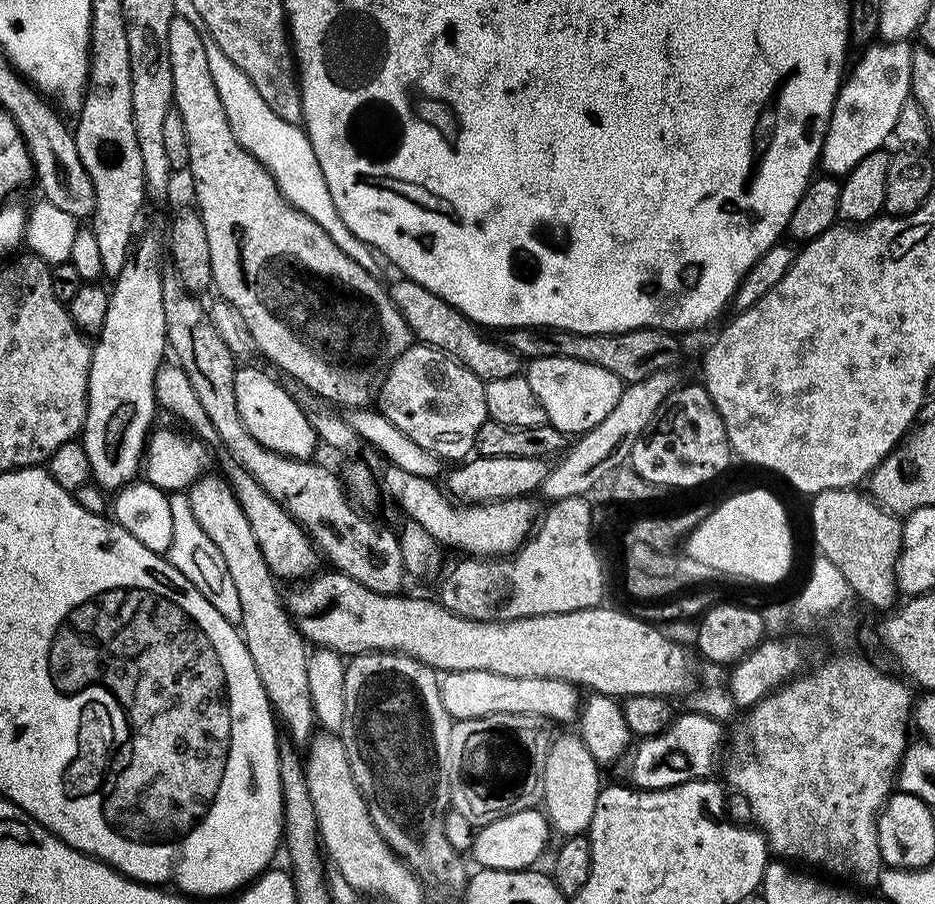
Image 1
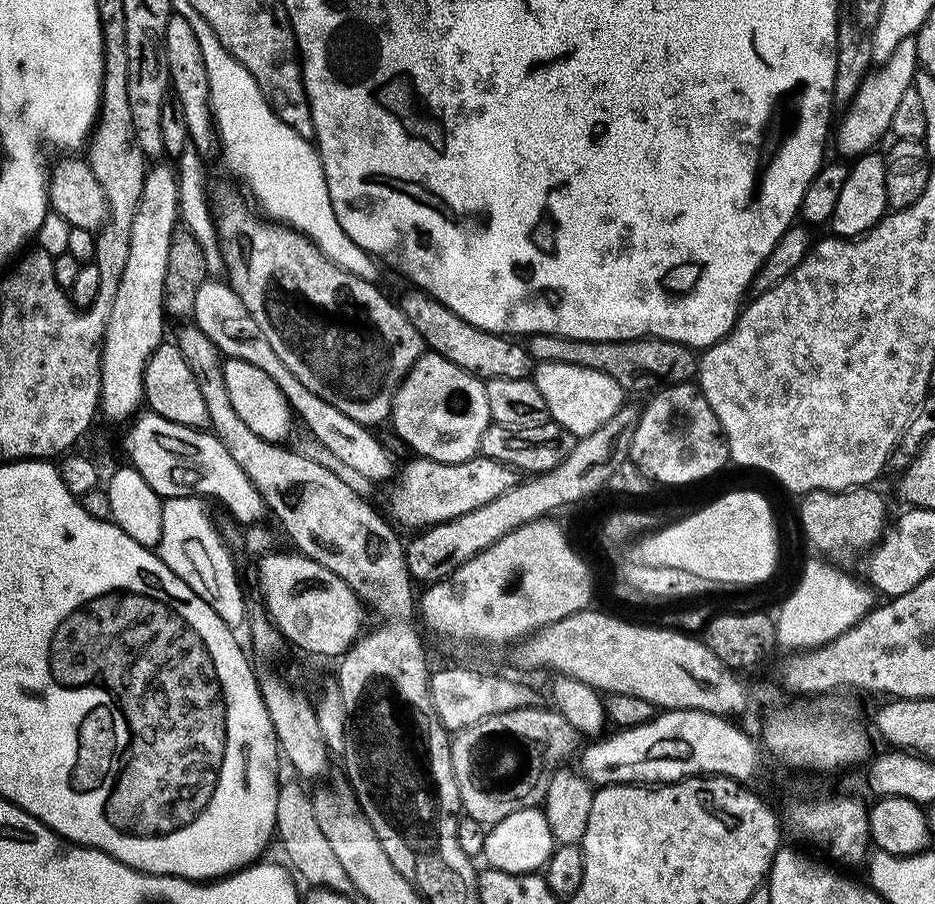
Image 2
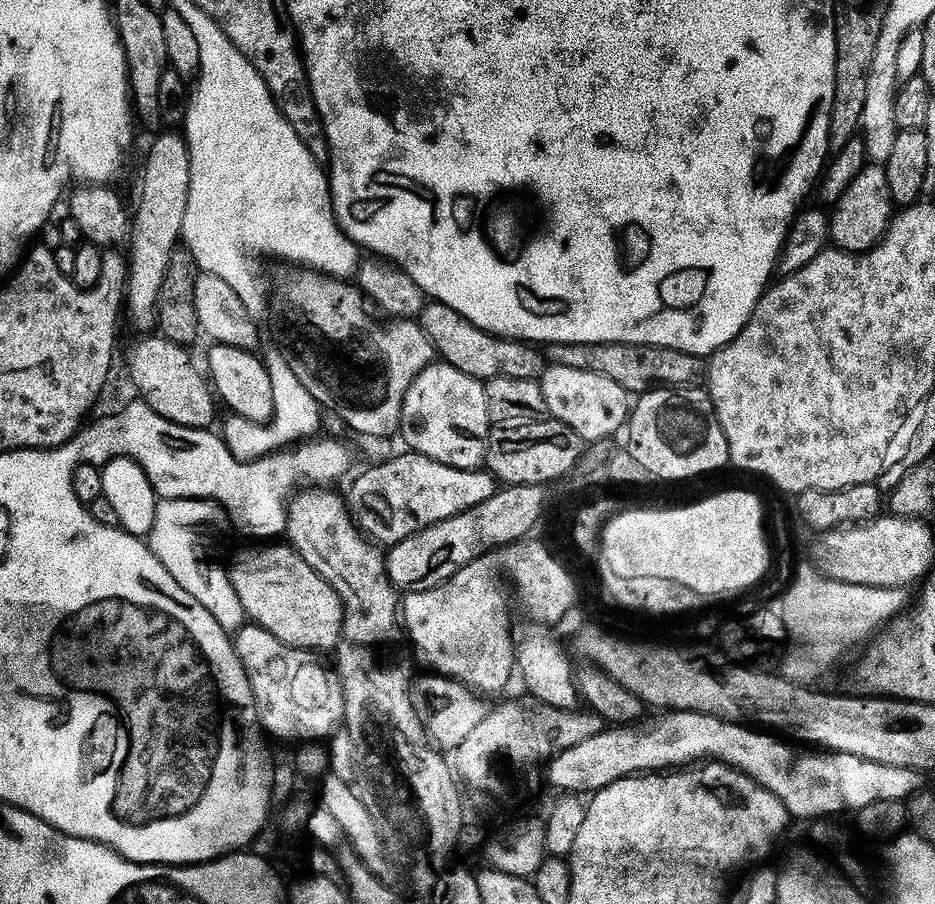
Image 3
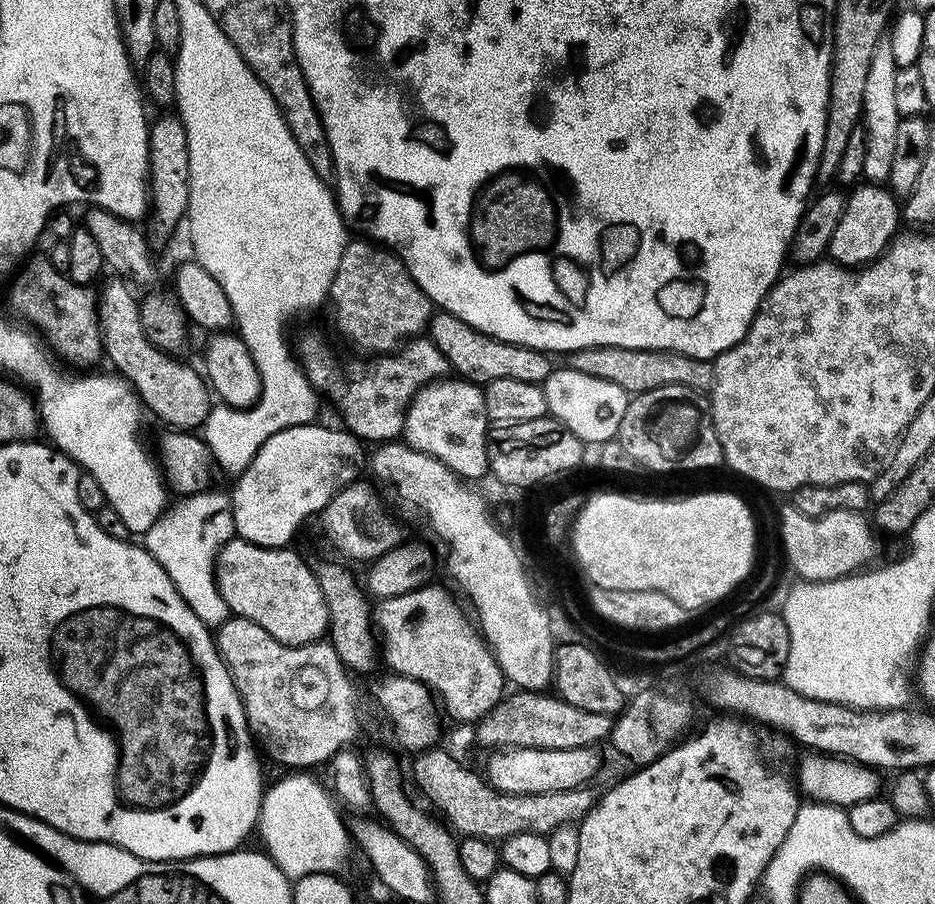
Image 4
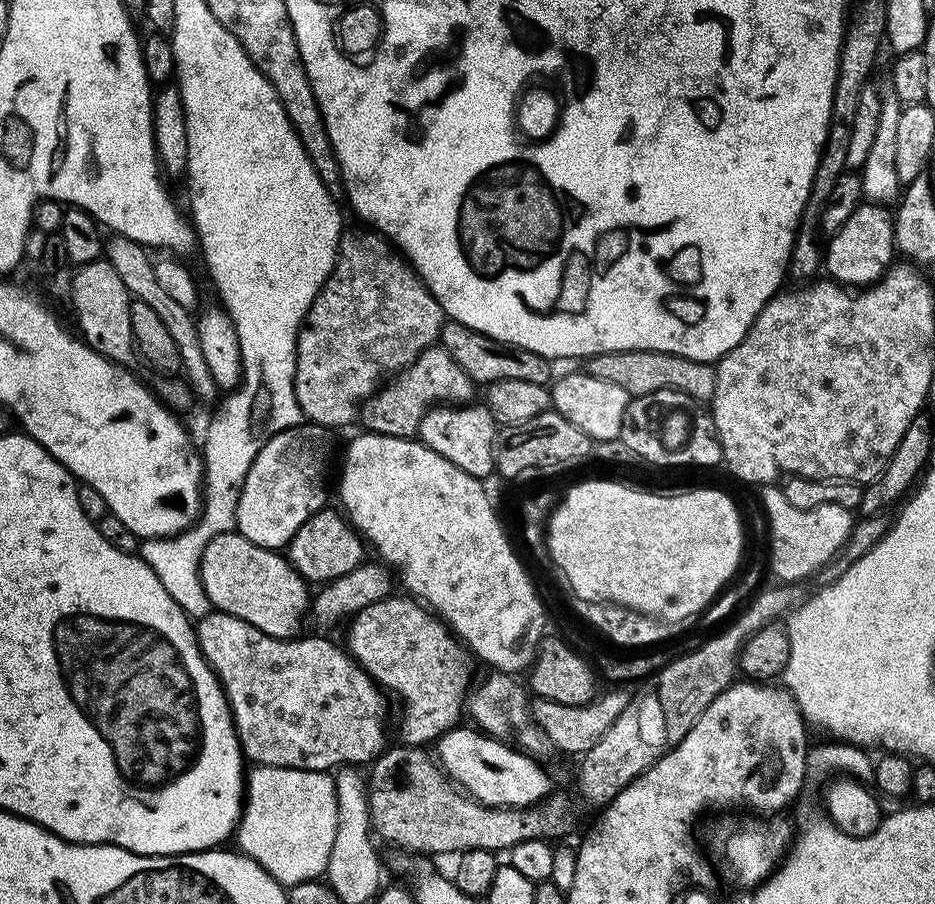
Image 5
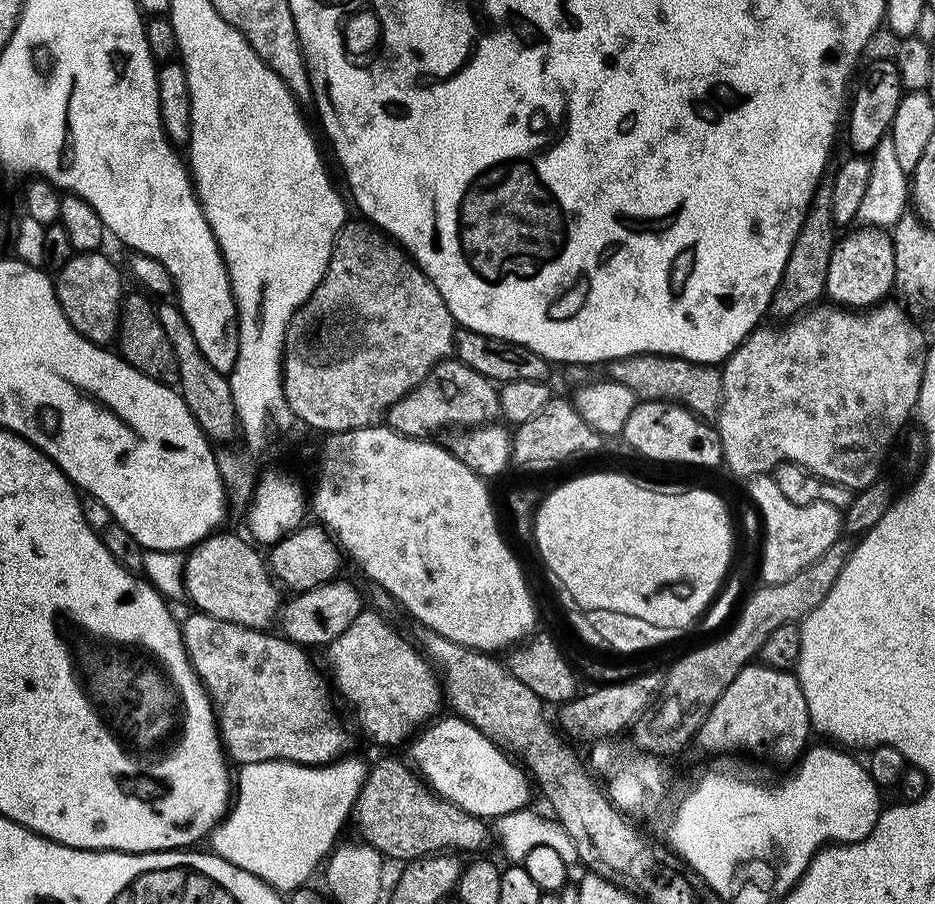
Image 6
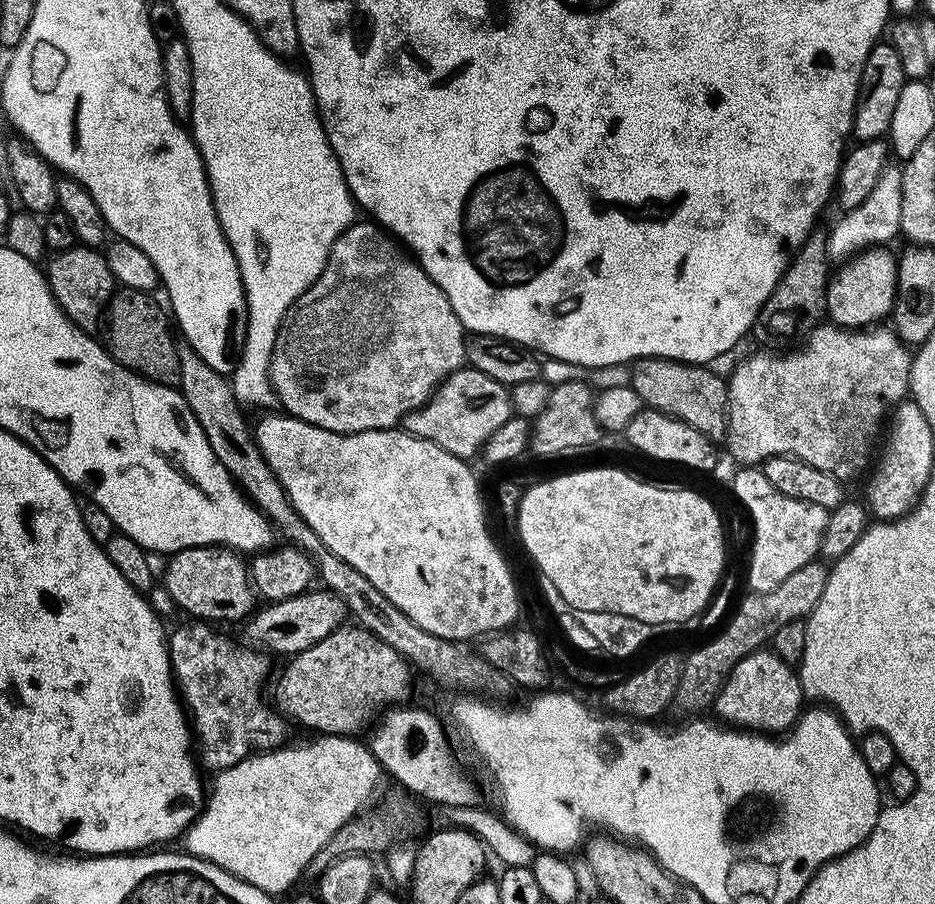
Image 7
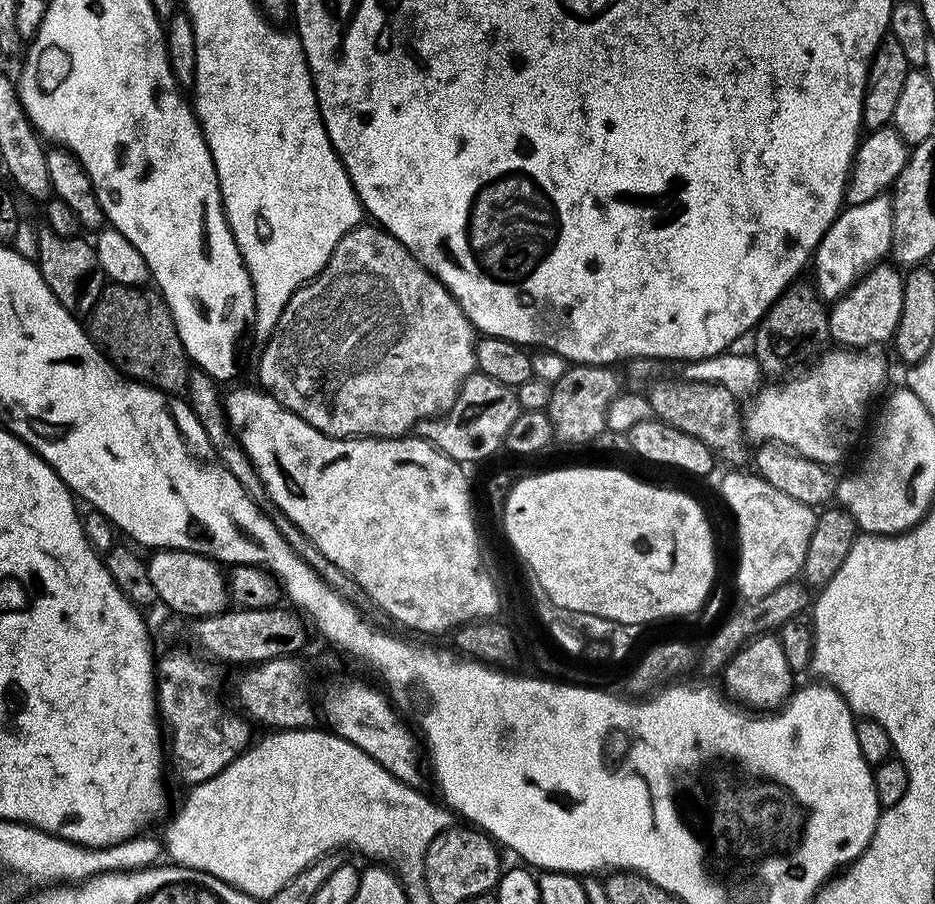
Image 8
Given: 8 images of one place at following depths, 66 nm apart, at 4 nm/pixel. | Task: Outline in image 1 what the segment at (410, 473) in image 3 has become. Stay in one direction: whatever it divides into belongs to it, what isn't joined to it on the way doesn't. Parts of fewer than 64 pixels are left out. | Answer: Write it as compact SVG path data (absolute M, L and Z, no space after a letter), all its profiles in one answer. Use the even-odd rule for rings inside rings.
M476 454L453 468L456 469L448 476L447 495L465 505L470 505L492 504L495 500L519 500L531 497L539 491L542 482L546 482L546 474L549 472L550 464L545 458Z

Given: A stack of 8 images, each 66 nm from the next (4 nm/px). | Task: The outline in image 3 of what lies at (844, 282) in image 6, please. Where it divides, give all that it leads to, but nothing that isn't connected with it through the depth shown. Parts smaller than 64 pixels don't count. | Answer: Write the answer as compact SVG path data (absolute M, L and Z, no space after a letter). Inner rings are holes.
M871 162L858 170L845 192L831 205L830 240L843 252L865 252L884 237L894 215L894 201L890 194L890 182L886 182L883 167Z

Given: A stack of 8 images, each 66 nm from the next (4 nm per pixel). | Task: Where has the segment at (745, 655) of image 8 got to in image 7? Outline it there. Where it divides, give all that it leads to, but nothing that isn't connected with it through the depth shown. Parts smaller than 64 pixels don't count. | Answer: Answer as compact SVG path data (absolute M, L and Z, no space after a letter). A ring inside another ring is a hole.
M761 650L751 652L730 670L715 698L714 709L725 725L761 734L783 734L800 719L805 704L804 687L800 685L797 669L782 662L776 652Z

